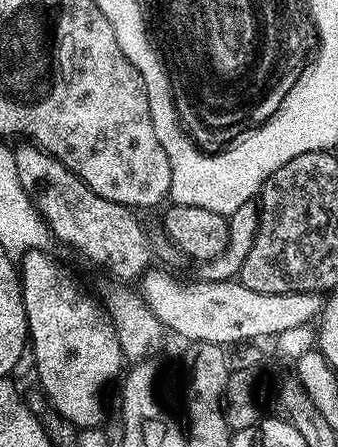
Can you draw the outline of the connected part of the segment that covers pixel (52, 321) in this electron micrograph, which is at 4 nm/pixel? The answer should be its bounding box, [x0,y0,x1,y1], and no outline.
[20,250,124,429]

